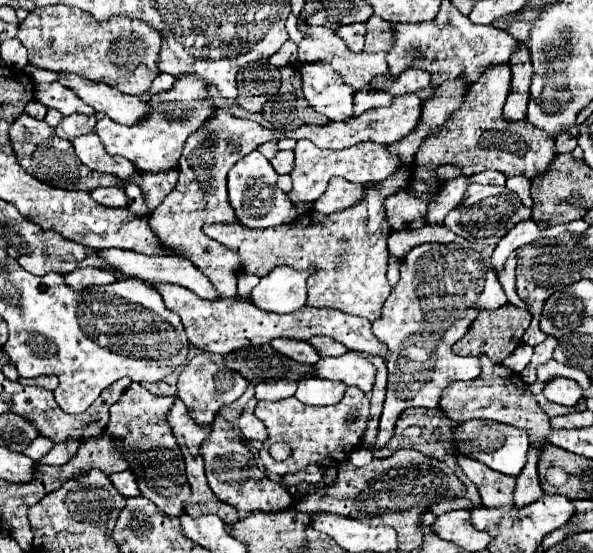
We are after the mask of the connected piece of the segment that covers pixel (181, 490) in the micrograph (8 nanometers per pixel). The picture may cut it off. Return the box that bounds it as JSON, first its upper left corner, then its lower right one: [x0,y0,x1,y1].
[106,382,190,516]

